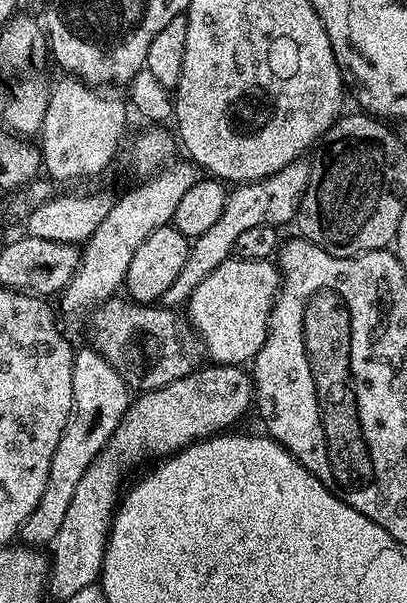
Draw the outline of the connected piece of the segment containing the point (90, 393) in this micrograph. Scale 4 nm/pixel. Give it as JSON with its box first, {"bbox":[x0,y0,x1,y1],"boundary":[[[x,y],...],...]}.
{"bbox":[19,348,131,548],"boundary":[[[92,348],[78,349],[73,356],[71,372],[71,412],[63,432],[59,436],[59,444],[55,447],[55,456],[51,456],[51,472],[47,476],[47,488],[43,488],[43,496],[39,504],[25,521],[19,535],[22,543],[34,548],[48,547],[53,541],[55,532],[59,532],[59,524],[63,524],[67,507],[71,504],[71,496],[75,487],[87,468],[91,468],[91,460],[99,456],[99,452],[111,440],[115,428],[123,420],[129,410],[131,391],[126,386],[123,376],[111,363],[102,359],[101,353]]]}

